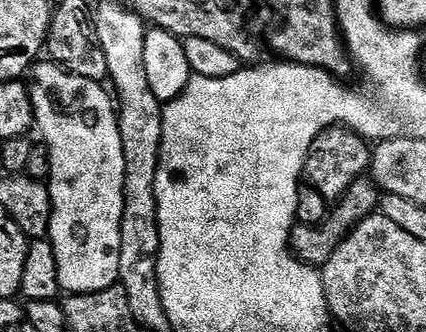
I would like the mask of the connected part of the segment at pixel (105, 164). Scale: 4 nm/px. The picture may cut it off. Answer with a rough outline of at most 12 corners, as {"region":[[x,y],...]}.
{"region":[[50,60],[25,82],[51,157],[60,291],[121,272],[112,95]]}

